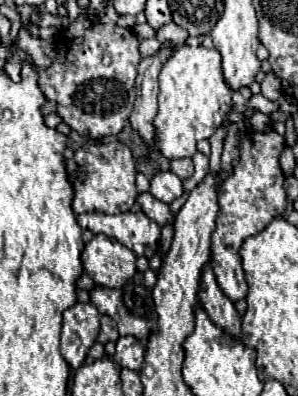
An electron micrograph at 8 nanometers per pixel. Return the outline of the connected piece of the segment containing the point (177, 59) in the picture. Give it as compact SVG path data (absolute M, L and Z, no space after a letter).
M183 45L163 65L159 75L159 111L153 119L155 147L169 161L181 157L193 157L197 153L197 141L209 139L221 125L241 123L243 113L233 109L233 89L225 85L221 77L221 55L217 49Z

